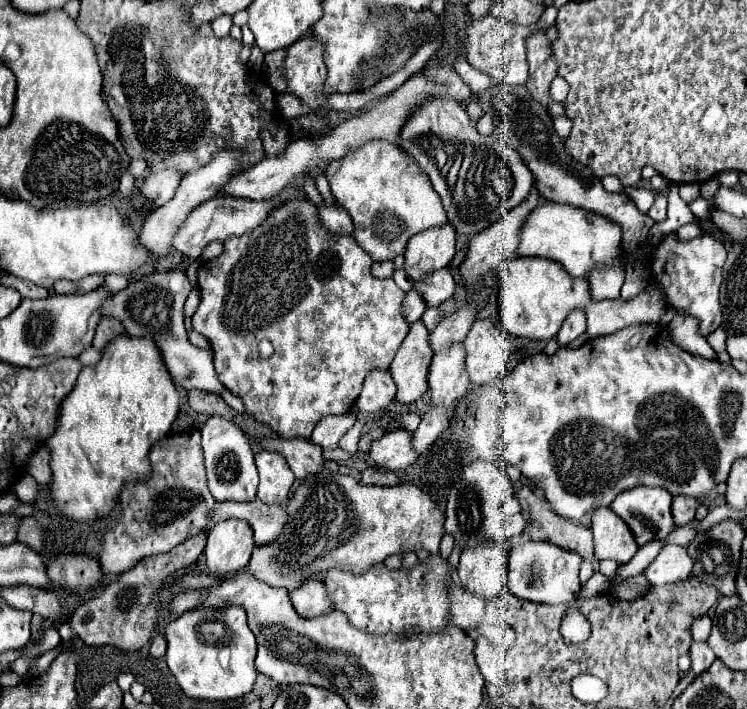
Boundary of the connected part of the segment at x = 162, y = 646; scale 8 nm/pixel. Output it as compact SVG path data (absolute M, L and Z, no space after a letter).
M155 636L153 640L151 640L151 656L153 658L161 658L161 656L165 656L165 650L167 650L167 642L165 642L165 636Z

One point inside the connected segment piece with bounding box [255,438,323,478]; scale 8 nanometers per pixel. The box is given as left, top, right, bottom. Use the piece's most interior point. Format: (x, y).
(304, 458)

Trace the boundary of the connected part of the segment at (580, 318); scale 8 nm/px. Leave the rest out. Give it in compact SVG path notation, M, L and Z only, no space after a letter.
M573 310L567 318L565 318L565 322L561 324L561 328L559 328L559 332L557 332L557 342L559 342L559 346L565 346L565 344L569 344L571 340L575 340L579 334L583 334L585 332L585 312L581 312L581 310Z

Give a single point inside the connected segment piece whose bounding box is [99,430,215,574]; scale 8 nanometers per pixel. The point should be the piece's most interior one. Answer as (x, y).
(157, 514)

